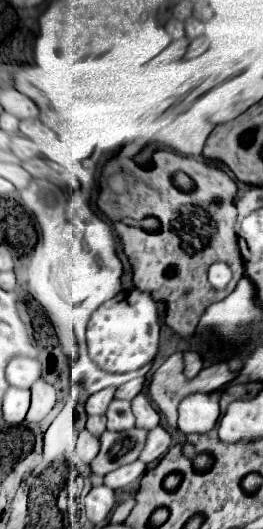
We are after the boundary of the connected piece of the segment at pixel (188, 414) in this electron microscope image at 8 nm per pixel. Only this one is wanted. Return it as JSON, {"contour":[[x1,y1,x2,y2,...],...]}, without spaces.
{"contour":[[220,390,194,392,188,398,184,398,178,408,180,412,178,428,184,434,210,432,214,422,218,420,218,400,220,400]]}

